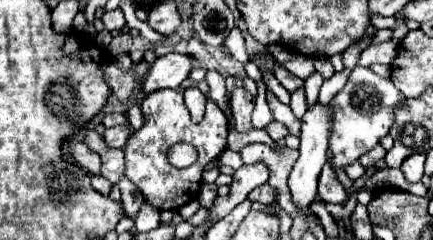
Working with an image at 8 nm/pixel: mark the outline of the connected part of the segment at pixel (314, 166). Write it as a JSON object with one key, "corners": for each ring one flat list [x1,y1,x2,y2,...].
{"corners":[[315,105,311,109,307,109,303,123,301,123,301,145,299,145,299,159,293,165,293,171,289,175,289,191,293,197,295,207,299,207,301,215,311,217,311,204,317,197,317,179,321,173,321,167,327,163,327,147,329,147,329,117,331,117,331,109,327,105]]}

